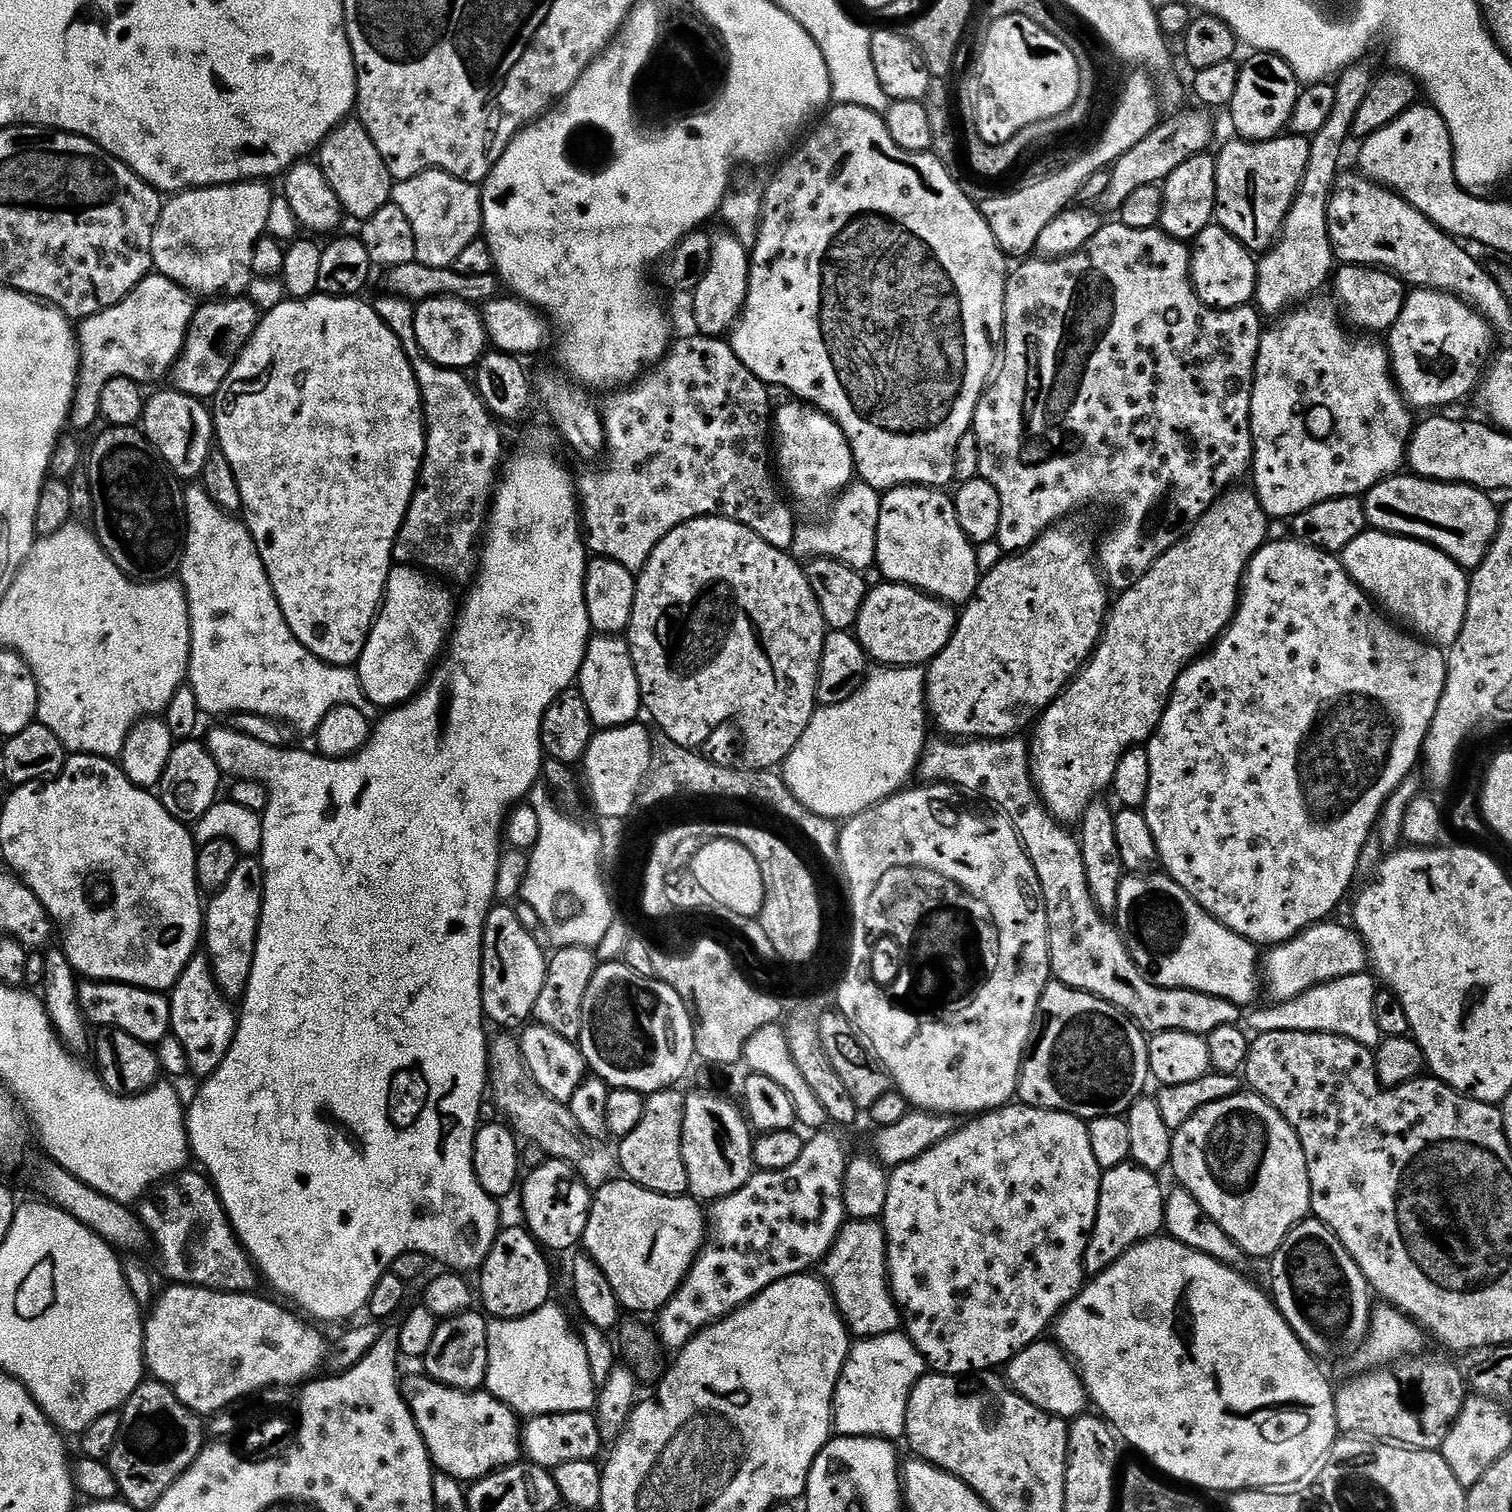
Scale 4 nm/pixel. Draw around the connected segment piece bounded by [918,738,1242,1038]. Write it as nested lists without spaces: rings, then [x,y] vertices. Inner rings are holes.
[[[932,738],[925,743],[918,765],[918,776],[921,776],[924,779],[921,781],[924,782],[950,784],[957,789],[965,788],[968,792],[977,792],[978,795],[985,796],[990,803],[1000,807],[997,809],[1007,816],[1009,822],[1014,826],[1018,838],[1024,843],[1024,853],[1030,858],[1034,870],[1038,874],[1038,882],[1042,886],[1042,894],[1046,902],[1046,918],[1048,919],[1050,962],[1055,979],[1062,981],[1066,986],[1089,992],[1110,1002],[1148,1034],[1189,1032],[1195,1036],[1207,1038],[1211,1032],[1218,1030],[1218,1026],[1241,1023],[1241,1005],[1185,988],[1159,988],[1140,973],[1138,966],[1130,958],[1128,948],[1124,945],[1124,939],[1120,937],[1119,928],[1105,913],[1100,911],[1090,894],[1079,839],[1073,833],[1071,836],[1068,833],[1071,831],[1048,813],[1043,800],[1040,799],[1039,792],[1036,791],[1036,784],[1032,781],[1029,741],[1020,740],[1024,738],[1005,738],[1003,740],[972,738],[967,742],[957,742],[952,738],[939,739]]]

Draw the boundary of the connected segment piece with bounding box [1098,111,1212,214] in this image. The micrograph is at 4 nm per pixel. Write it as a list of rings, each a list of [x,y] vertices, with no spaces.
[[[1200,112],[1178,116],[1174,120],[1157,124],[1149,136],[1142,138],[1142,142],[1134,146],[1134,150],[1126,150],[1126,154],[1122,154],[1122,158],[1118,158],[1118,162],[1110,169],[1110,186],[1098,201],[1099,211],[1119,213],[1122,202],[1126,202],[1132,191],[1139,190],[1142,186],[1160,184],[1170,174],[1174,174],[1174,170],[1182,166],[1182,162],[1207,153],[1208,143],[1212,140],[1212,120],[1208,116],[1203,116],[1208,114]]]

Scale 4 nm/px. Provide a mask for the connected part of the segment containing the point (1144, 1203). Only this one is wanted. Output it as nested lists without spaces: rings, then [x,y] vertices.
[[[1135,1162],[1119,1164],[1101,1175],[1098,1214],[1084,1255],[1084,1271],[1089,1277],[1105,1272],[1136,1244],[1161,1235],[1166,1192],[1156,1180],[1159,1180],[1157,1173],[1147,1172]]]

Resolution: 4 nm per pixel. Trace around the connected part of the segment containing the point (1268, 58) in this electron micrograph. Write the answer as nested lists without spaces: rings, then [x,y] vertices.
[[[1257,52],[1249,55],[1248,61],[1240,64],[1238,74],[1238,90],[1234,90],[1234,98],[1230,105],[1232,124],[1236,127],[1235,135],[1246,140],[1274,140],[1291,125],[1292,115],[1302,91],[1302,85],[1296,78],[1296,71],[1282,58],[1269,52]]]

